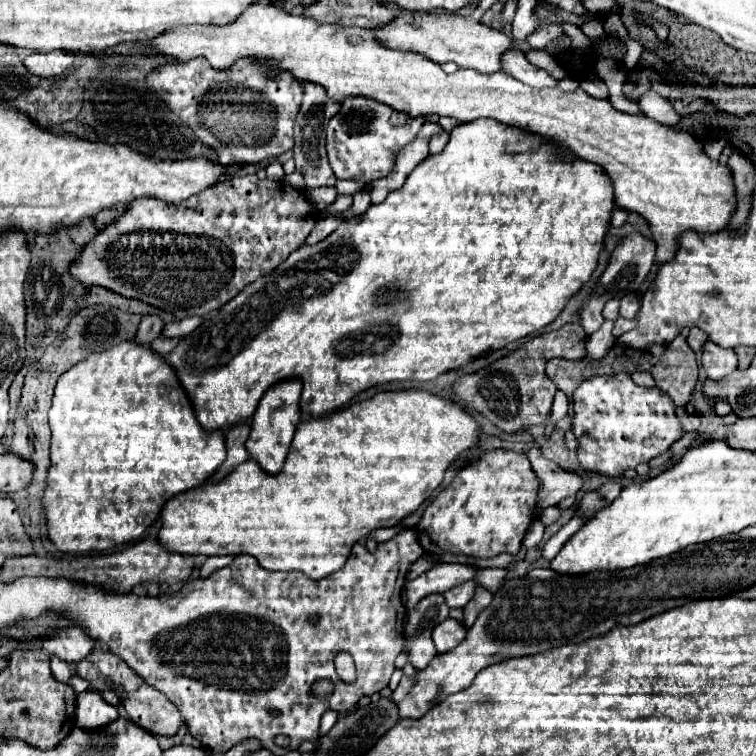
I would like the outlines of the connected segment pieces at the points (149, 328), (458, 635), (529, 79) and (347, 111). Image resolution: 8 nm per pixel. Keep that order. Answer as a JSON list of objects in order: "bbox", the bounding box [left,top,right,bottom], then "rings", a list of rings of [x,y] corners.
[{"bbox":[135,315,163,343],"rings":[[[145,315],[139,323],[139,329],[137,329],[137,335],[135,335],[135,341],[137,343],[151,343],[153,339],[157,339],[163,331],[163,319],[159,315]]]},{"bbox":[431,617,467,653],"rings":[[[449,617],[443,623],[439,623],[431,635],[433,643],[437,647],[437,653],[445,653],[445,651],[457,647],[465,639],[465,633],[467,633],[467,627],[457,619]]]},{"bbox":[501,49,555,87],"rings":[[[509,49],[501,55],[501,71],[509,73],[511,77],[519,79],[521,83],[529,85],[529,87],[553,87],[555,79],[551,75],[547,75],[543,69],[531,65],[525,59],[525,53],[519,49]]]},{"bbox":[327,97,425,185],"rings":[[[347,97],[341,103],[339,113],[335,113],[327,125],[327,155],[329,155],[329,165],[335,173],[335,177],[357,181],[363,185],[369,185],[375,179],[387,177],[395,167],[397,155],[401,153],[401,149],[405,145],[415,141],[423,123],[425,123],[425,117],[409,117],[409,115],[389,109],[389,105],[381,105],[379,101],[373,101],[369,97]]]}]

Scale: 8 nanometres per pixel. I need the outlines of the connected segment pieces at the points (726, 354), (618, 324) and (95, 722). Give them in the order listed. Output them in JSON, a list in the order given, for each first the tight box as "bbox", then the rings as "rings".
[{"bbox":[701,341,737,381],"rings":[[[707,341],[701,355],[701,365],[705,369],[707,379],[719,381],[729,373],[737,371],[737,355],[733,349],[723,349],[713,341]]]},{"bbox":[613,317,637,337],"rings":[[[619,317],[617,321],[615,321],[615,327],[613,327],[613,337],[619,337],[619,335],[623,335],[623,333],[627,333],[634,329],[637,325],[637,321],[623,319],[623,317]]]},{"bbox":[75,691,119,729],"rings":[[[85,691],[77,695],[77,715],[75,725],[83,729],[97,729],[117,719],[119,711],[115,705],[109,705],[97,691]]]}]

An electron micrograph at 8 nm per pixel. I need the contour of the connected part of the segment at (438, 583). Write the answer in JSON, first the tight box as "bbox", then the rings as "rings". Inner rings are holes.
{"bbox":[405,563,479,609],"rings":[[[467,563],[435,565],[427,573],[423,573],[421,577],[407,581],[407,585],[405,585],[407,609],[413,609],[417,605],[417,601],[429,593],[445,593],[447,589],[451,589],[455,585],[461,585],[469,579],[475,579],[477,571],[479,569],[475,565],[467,565]]]}

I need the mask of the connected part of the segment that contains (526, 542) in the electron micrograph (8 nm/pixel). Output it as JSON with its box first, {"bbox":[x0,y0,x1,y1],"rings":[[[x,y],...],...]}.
{"bbox":[523,519,545,549],"rings":[[[535,519],[533,525],[529,527],[525,539],[523,539],[523,547],[525,547],[525,549],[535,547],[535,545],[541,541],[541,537],[543,537],[543,529],[545,529],[545,525],[543,525],[539,519]]]}

